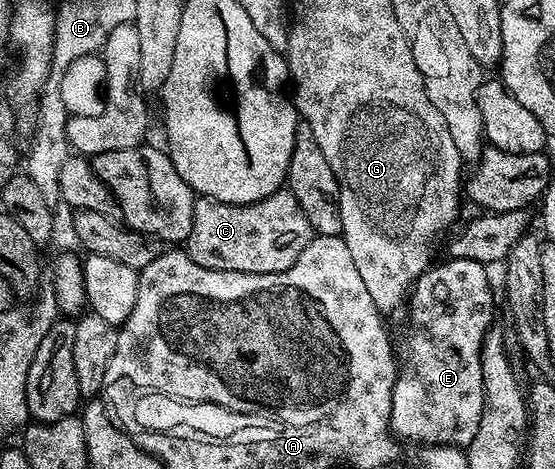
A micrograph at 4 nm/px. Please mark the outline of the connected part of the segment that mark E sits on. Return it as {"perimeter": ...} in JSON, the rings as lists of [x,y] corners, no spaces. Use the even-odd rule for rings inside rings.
{"perimeter":[[[451,257],[440,263],[432,264],[430,269],[416,279],[409,294],[409,309],[411,305],[411,330],[407,333],[407,349],[411,352],[411,373],[400,372],[393,387],[393,403],[391,404],[391,432],[400,442],[423,441],[432,445],[453,445],[465,447],[473,443],[473,435],[477,435],[477,426],[481,423],[483,410],[483,380],[481,379],[481,347],[487,334],[492,328],[491,315],[495,311],[495,297],[491,294],[491,281],[487,278],[488,266],[481,261],[468,257]]]}

